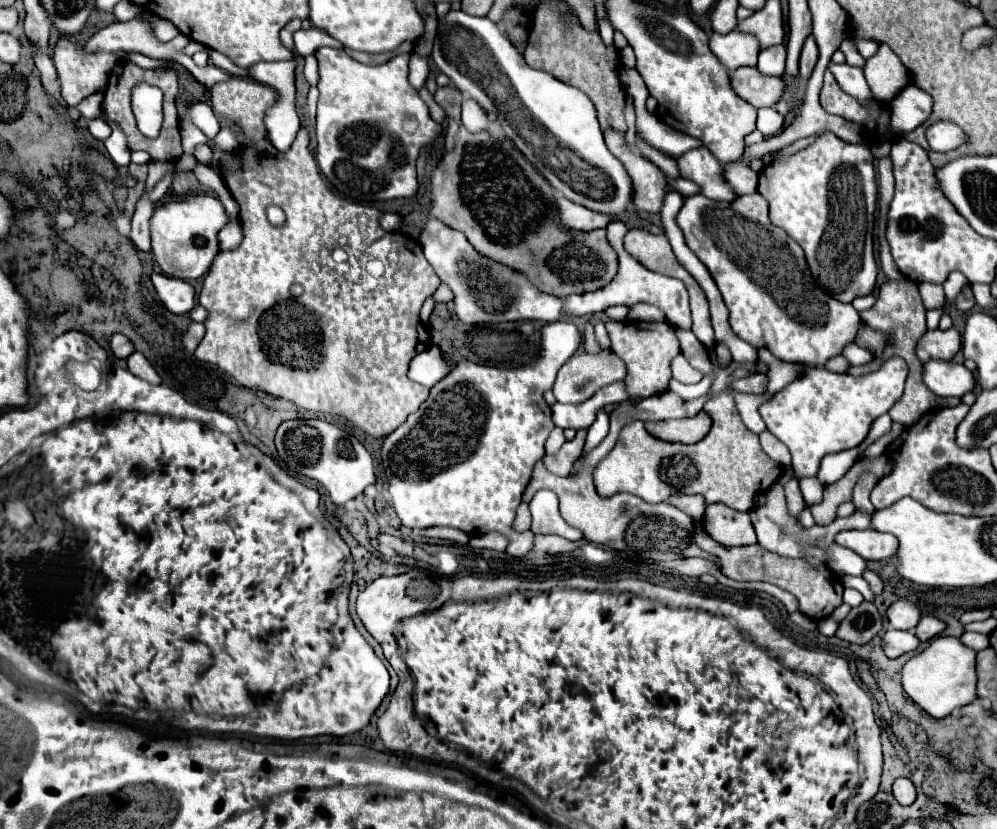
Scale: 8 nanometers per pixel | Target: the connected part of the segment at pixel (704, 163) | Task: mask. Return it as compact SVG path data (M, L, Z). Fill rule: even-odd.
M697 147L677 159L677 167L683 179L689 179L701 187L701 195L713 201L733 201L739 195L731 189L723 175L723 165L711 155L709 149Z

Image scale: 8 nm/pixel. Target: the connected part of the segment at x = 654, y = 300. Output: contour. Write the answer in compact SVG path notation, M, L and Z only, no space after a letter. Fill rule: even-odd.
M611 221L607 225L607 241L611 243L611 247L617 251L617 259L619 259L619 273L615 275L615 279L605 285L603 289L585 293L585 295L571 295L565 299L565 309L571 311L573 315L589 315L589 313L597 313L603 311L611 305L635 305L635 303L651 303L655 307L659 307L665 317L667 323L671 323L673 327L679 329L691 329L691 313L689 313L689 295L687 289L683 285L683 281L673 279L673 277L665 277L653 271L647 271L645 267L641 267L631 255L625 253L623 249L623 235L625 235L627 227L621 221Z

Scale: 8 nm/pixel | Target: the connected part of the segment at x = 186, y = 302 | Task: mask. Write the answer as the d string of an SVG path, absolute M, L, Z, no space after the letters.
M151 273L153 287L157 291L159 301L163 307L175 315L185 315L195 305L195 291L193 285L181 281L177 277L167 277L163 273Z

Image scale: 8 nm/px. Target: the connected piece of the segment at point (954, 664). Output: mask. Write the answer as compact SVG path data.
M935 637L929 647L911 657L903 665L903 689L911 701L915 701L931 717L947 717L953 709L959 709L975 699L975 651L969 651L955 637Z

